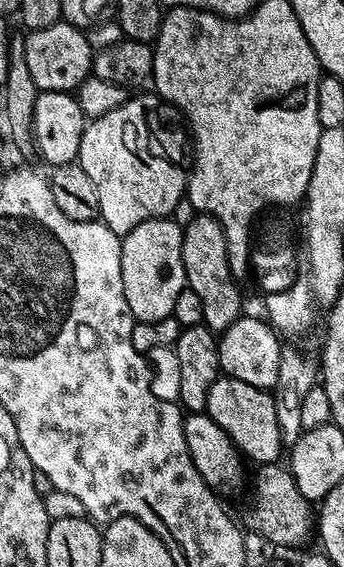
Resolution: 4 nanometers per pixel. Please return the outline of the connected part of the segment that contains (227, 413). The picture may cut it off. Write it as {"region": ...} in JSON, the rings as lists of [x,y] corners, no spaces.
{"region":[[[223,375],[213,381],[213,389],[209,389],[205,413],[214,423],[221,425],[244,460],[252,459],[255,465],[275,465],[280,462],[279,453],[284,452],[285,447],[281,429],[278,428],[274,397],[268,388],[249,385],[231,375]]]}

